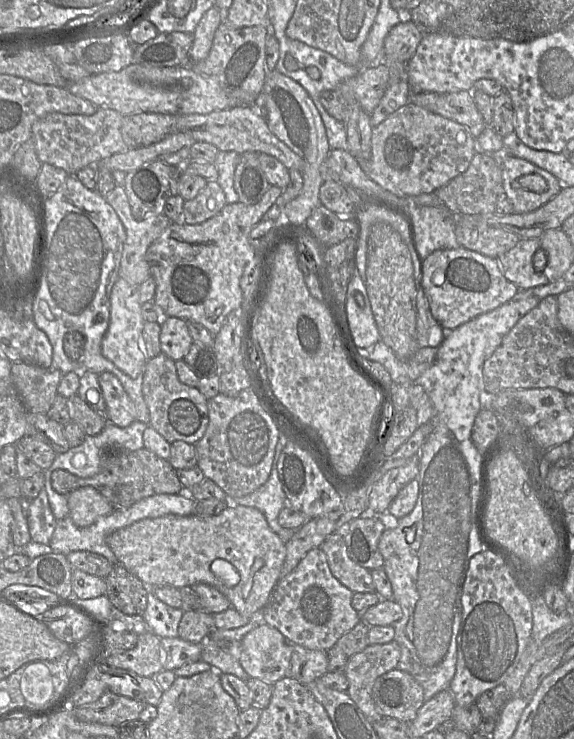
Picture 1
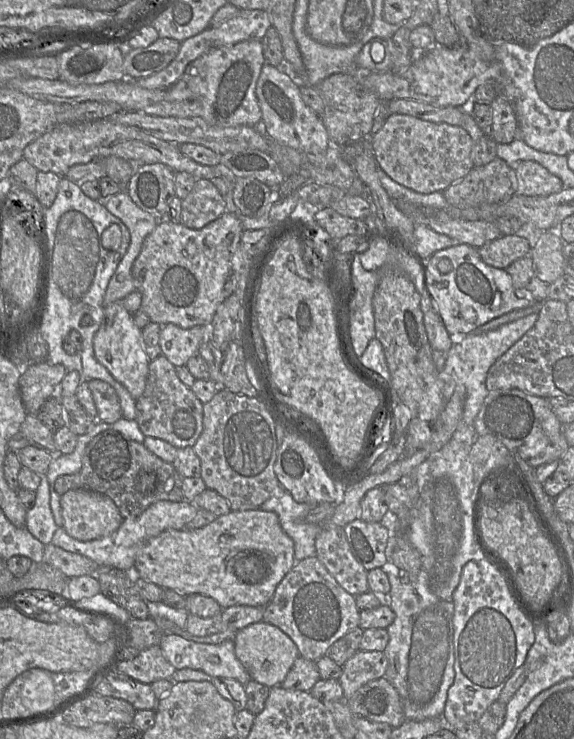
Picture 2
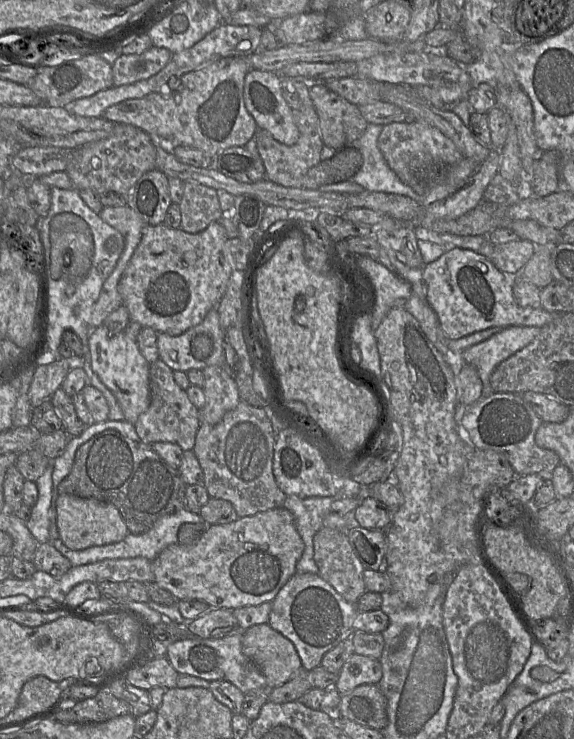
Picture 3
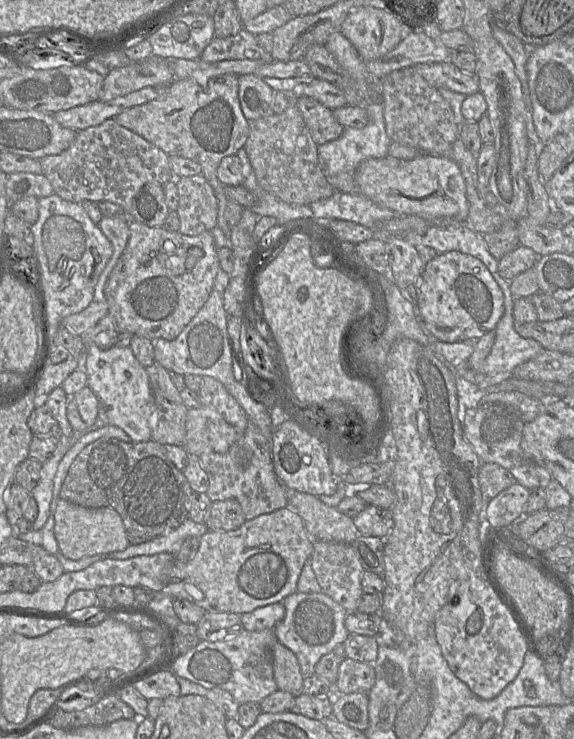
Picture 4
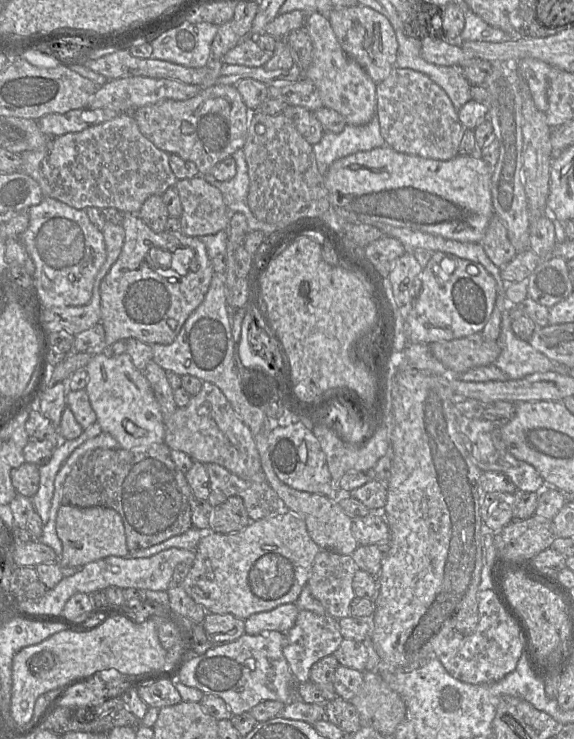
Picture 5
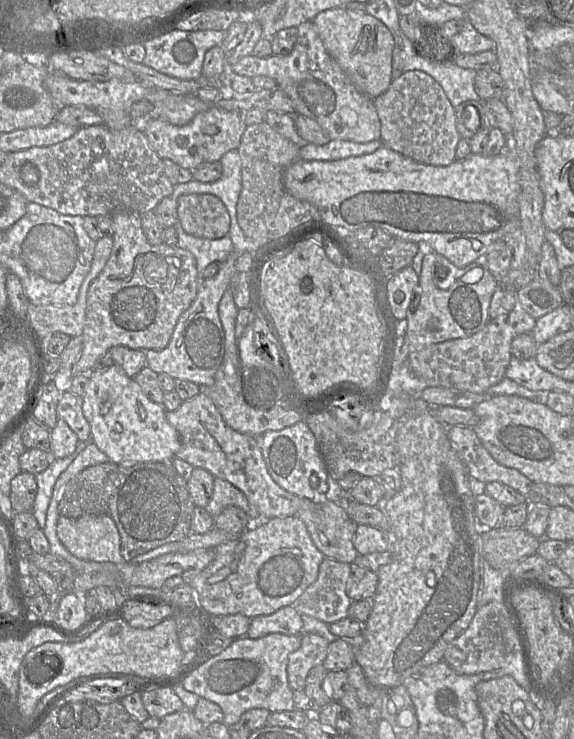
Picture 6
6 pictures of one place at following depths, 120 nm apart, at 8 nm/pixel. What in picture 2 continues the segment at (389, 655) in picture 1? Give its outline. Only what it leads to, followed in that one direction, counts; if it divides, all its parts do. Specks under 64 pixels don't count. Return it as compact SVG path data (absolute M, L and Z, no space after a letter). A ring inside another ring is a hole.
M358 651L342 667L338 679L344 699L350 699L366 683L384 677L388 660L383 651Z

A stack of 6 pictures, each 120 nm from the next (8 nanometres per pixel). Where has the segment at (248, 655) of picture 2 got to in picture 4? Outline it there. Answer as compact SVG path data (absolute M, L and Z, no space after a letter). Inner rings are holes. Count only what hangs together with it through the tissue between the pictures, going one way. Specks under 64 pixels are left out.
M279 640L272 647L274 679L278 689L298 697L303 693L304 678L296 655Z

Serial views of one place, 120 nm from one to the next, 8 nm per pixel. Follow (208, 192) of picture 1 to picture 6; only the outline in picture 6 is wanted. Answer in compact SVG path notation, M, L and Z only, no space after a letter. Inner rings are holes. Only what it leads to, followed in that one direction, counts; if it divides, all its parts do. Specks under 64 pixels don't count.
M186 194L177 199L178 222L192 236L218 239L229 234L231 219L223 201L212 194Z

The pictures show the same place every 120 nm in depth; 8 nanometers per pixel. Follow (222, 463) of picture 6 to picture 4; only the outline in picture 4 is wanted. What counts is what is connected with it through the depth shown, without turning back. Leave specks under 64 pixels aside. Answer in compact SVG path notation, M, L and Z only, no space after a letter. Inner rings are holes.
M202 376L198 391L198 406L188 409L186 415L184 449L188 454L225 453L244 434L248 418L243 408L223 384L210 376Z

